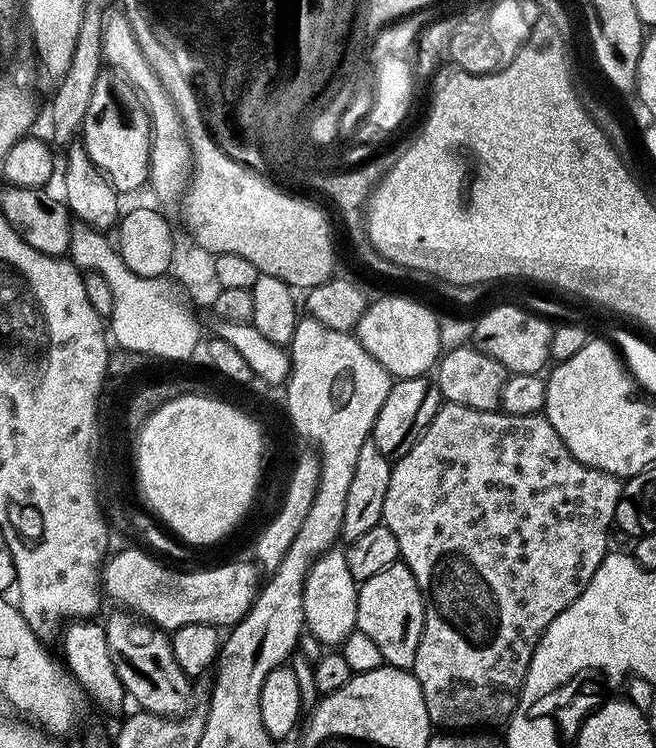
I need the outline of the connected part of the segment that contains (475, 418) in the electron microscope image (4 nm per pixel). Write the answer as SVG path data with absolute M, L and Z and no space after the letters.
M447 402L441 403L440 409L436 412L436 417L428 424L428 429L417 438L416 443L399 457L392 464L392 477L390 478L390 486L386 490L386 502L384 503L383 525L388 527L394 538L397 539L397 550L399 559L412 571L414 578L418 582L418 586L424 595L424 603L426 605L426 618L424 619L424 633L418 642L418 654L414 658L411 671L418 678L418 682L424 691L424 701L426 702L426 710L431 718L433 725L442 727L444 730L492 730L495 724L500 726L507 725L512 719L512 712L516 709L516 703L520 700L520 692L524 688L524 679L528 673L528 667L532 661L534 650L538 646L538 642L542 638L542 634L550 626L550 622L554 622L554 618L558 614L562 614L562 610L566 610L566 606L570 606L582 594L582 590L586 590L588 580L594 578L594 574L598 570L598 566L604 561L605 556L610 551L608 545L608 524L610 525L616 519L616 503L620 497L622 480L619 476L612 476L609 472L603 472L597 468L588 468L582 462L578 462L570 454L570 450L562 442L562 438L558 434L558 430L554 430L552 423L548 421L548 417L543 414L535 416L511 416L509 412L503 410L493 410L491 412L483 412L477 408L467 408L466 406L458 406Z

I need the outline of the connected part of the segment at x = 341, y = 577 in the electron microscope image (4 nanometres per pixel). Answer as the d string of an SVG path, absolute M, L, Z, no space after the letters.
M338 548L328 549L312 564L308 571L307 578L304 579L303 590L303 616L305 629L308 634L312 634L323 647L334 648L343 645L346 637L356 629L357 622L357 590L358 583L350 574L348 562L346 562L346 553Z

